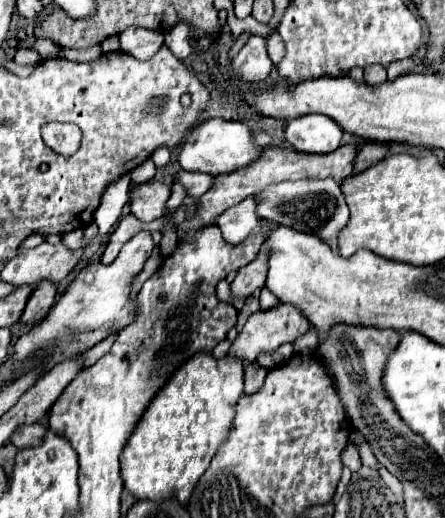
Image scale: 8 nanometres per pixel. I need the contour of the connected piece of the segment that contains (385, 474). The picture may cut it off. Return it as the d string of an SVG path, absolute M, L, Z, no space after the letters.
M378 464L378 472L380 472L384 484L386 484L396 496L402 496L402 484L400 484L400 480L398 480L394 474L390 474L382 464Z

